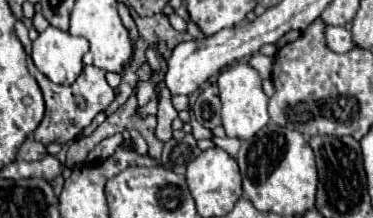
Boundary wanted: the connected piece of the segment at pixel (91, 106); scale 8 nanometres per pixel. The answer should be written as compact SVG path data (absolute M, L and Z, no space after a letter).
M28 57L28 71L36 77L42 93L44 93L44 101L46 101L46 115L42 119L42 123L38 125L38 129L34 131L34 139L42 141L44 145L48 143L68 143L74 141L76 135L102 111L108 109L108 105L114 101L114 89L106 83L104 79L104 71L96 69L94 65L86 65L80 73L80 77L72 83L72 85L56 85L52 83L46 75L42 75L34 63Z

